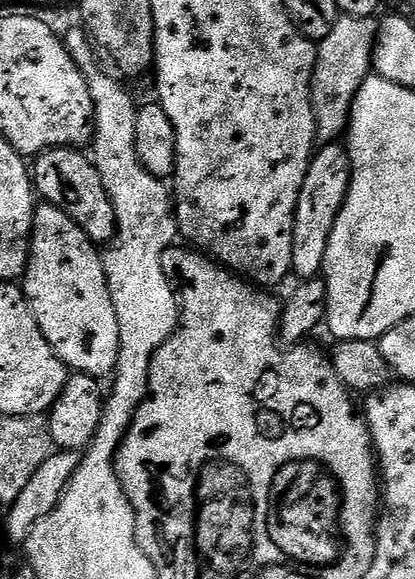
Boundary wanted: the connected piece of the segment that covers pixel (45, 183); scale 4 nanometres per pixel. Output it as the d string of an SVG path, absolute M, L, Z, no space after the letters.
M56 147L53 151L35 156L34 190L43 202L62 209L62 213L73 219L91 237L93 243L108 245L117 238L116 210L106 193L106 185L102 185L102 177L95 162L84 154L80 149Z

